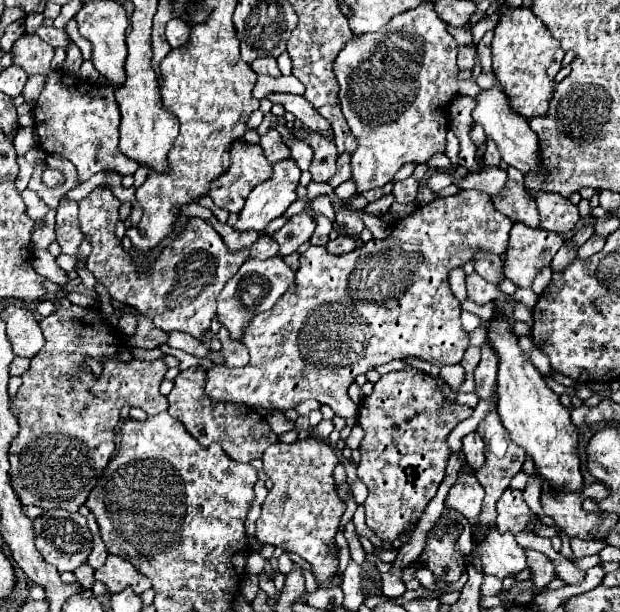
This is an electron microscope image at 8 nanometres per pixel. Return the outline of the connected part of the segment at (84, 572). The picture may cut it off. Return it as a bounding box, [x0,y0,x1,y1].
[75,563,93,589]

